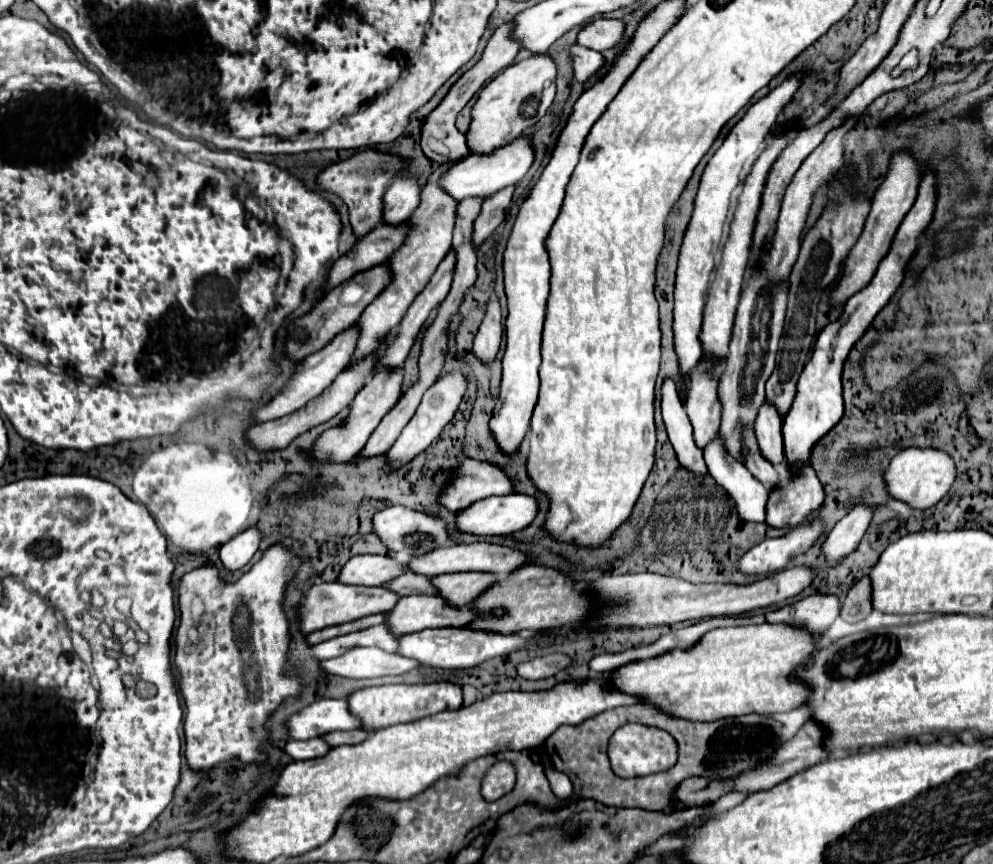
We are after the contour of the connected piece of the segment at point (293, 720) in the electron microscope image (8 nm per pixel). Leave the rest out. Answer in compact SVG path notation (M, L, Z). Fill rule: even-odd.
M320 699L308 707L292 713L286 719L288 735L292 739L314 739L330 731L350 731L360 729L360 721L350 715L346 701Z

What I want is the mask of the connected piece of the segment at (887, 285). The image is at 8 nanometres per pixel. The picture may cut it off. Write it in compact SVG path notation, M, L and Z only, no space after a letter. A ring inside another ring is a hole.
M928 173L920 183L916 203L912 205L912 209L900 223L898 233L892 241L892 247L890 247L888 255L880 261L878 271L872 277L870 285L864 287L862 291L858 291L854 297L850 297L844 305L844 313L840 315L840 319L830 323L828 327L824 327L820 331L820 335L816 337L816 347L814 347L812 359L806 363L806 367L800 375L796 399L794 399L788 415L784 417L784 425L782 425L784 455L786 455L788 465L794 475L798 475L804 465L810 465L810 453L812 453L814 445L842 419L842 413L844 413L842 381L840 381L842 365L844 365L852 345L864 335L864 331L868 329L868 325L872 323L876 313L890 301L894 291L900 287L900 283L904 279L904 269L906 269L912 253L918 249L918 237L932 219L934 197L936 197L936 179L932 173Z

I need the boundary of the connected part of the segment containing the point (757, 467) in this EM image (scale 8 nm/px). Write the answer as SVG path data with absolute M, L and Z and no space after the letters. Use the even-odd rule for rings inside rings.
M748 429L744 431L744 443L746 443L746 469L758 479L762 481L762 485L770 487L770 489L776 489L782 485L782 475L778 471L778 467L774 467L772 463L768 463L762 455L760 455L760 449L758 449L758 443L756 443L756 437L754 437L754 431Z

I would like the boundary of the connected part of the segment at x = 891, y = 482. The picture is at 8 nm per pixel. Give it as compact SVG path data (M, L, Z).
M918 447L902 449L900 453L896 453L896 457L890 461L884 473L888 495L920 511L934 507L948 493L954 479L956 479L956 467L948 453L938 449L918 449Z

